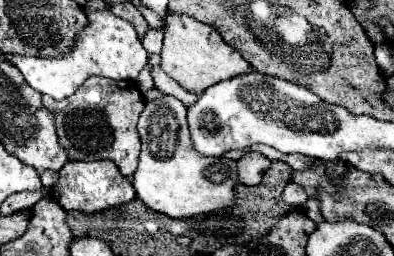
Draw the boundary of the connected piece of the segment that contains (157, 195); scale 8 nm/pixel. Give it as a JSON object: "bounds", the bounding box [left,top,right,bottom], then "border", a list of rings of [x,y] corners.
{"bounds":[132,95,238,219],"border":[[[164,95],[162,99],[148,101],[138,121],[138,133],[142,153],[132,183],[138,199],[150,209],[172,219],[190,219],[234,205],[234,187],[238,185],[236,161],[226,157],[206,157],[194,149],[186,123],[186,107],[178,99]]]}

